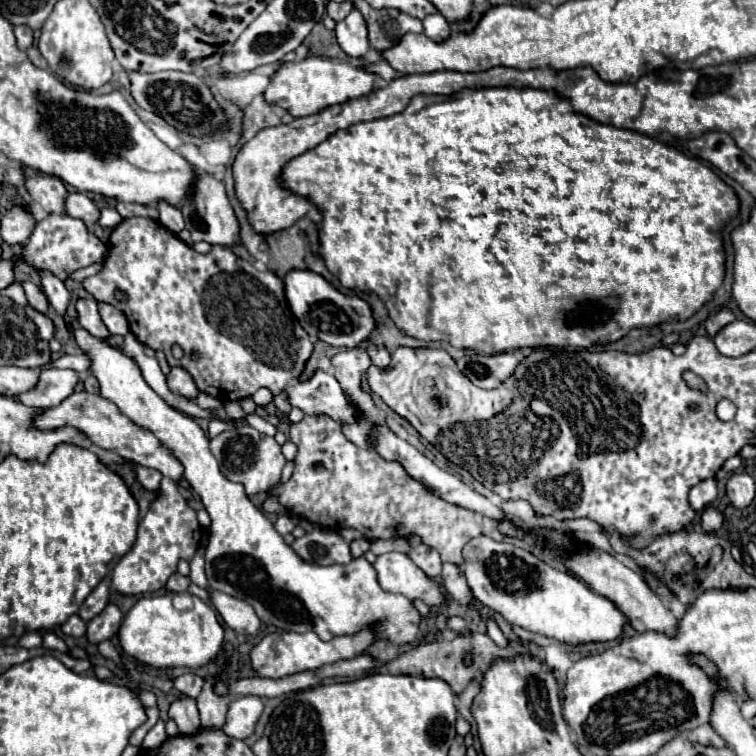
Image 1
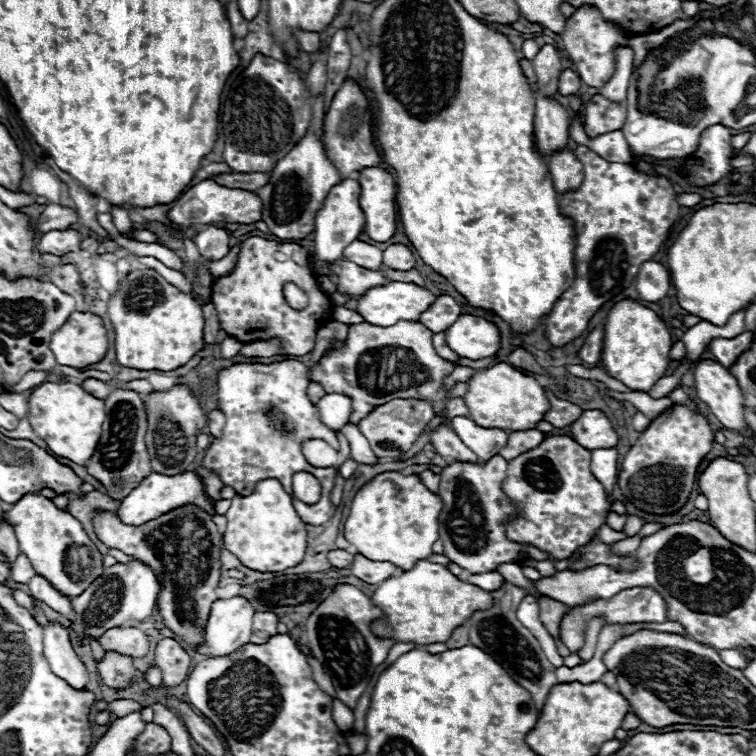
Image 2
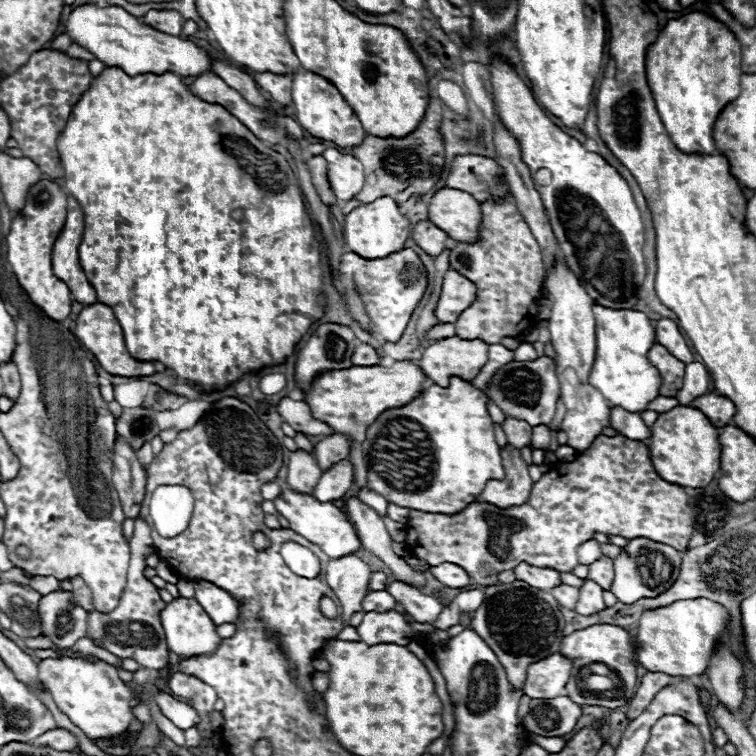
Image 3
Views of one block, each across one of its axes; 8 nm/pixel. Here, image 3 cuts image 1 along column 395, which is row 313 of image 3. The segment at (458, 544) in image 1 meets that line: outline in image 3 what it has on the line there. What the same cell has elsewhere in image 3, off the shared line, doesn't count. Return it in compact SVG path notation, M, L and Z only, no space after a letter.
M510 192L504 198L498 200L490 198L482 202L480 210L482 210L482 224L478 240L474 244L456 242L448 258L452 270L460 272L462 276L466 276L476 284L476 300L460 314L454 326L456 326L456 336L460 336L462 340L484 340L486 344L498 344L506 336L516 338L520 332L534 328L534 324L538 322L538 302L542 296L542 282L544 282L544 260L540 246L532 236L526 220L518 212L516 200Z

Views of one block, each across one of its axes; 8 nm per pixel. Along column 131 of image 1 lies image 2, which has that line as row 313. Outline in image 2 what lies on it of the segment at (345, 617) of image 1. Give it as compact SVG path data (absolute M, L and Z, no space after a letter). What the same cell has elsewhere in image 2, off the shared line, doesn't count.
M388 282L368 288L364 296L356 296L356 312L364 322L374 326L392 326L398 320L418 320L432 302L434 294L426 288L406 282Z

